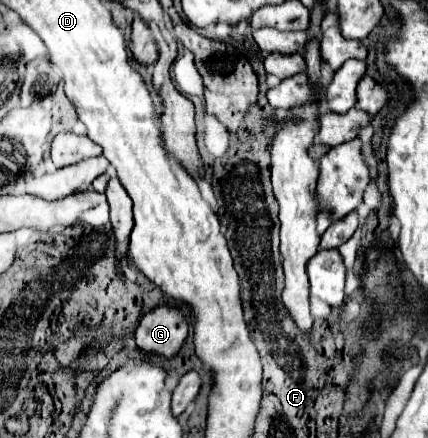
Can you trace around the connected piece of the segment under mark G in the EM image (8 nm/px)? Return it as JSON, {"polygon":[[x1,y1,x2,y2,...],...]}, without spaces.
{"polygon":[[157,307,141,317,135,331,137,347,147,355,157,355,165,361,173,359,187,337,187,321,173,307]]}

